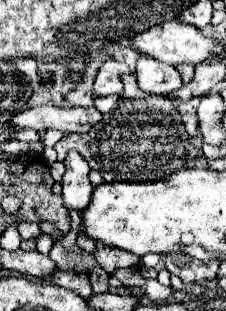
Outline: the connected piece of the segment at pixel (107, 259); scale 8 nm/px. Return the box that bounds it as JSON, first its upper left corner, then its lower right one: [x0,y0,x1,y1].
[94,244,140,274]

